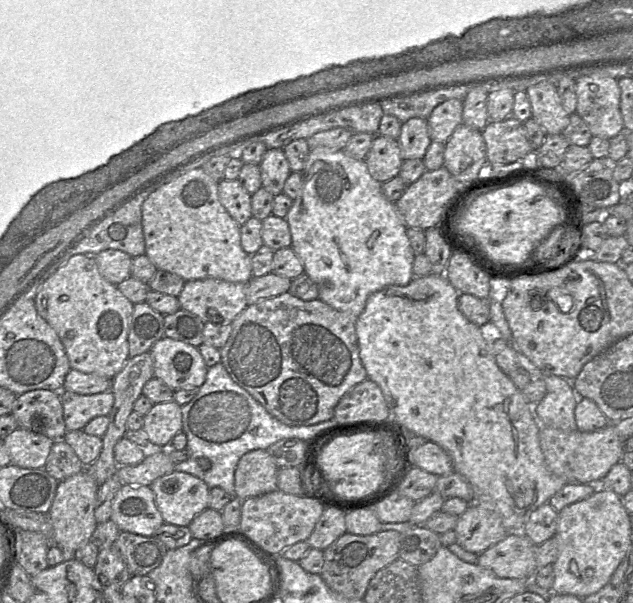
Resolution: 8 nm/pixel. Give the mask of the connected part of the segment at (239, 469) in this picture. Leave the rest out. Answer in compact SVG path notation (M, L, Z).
M256 449L239 460L234 475L235 497L245 500L277 488L279 466L267 450Z

